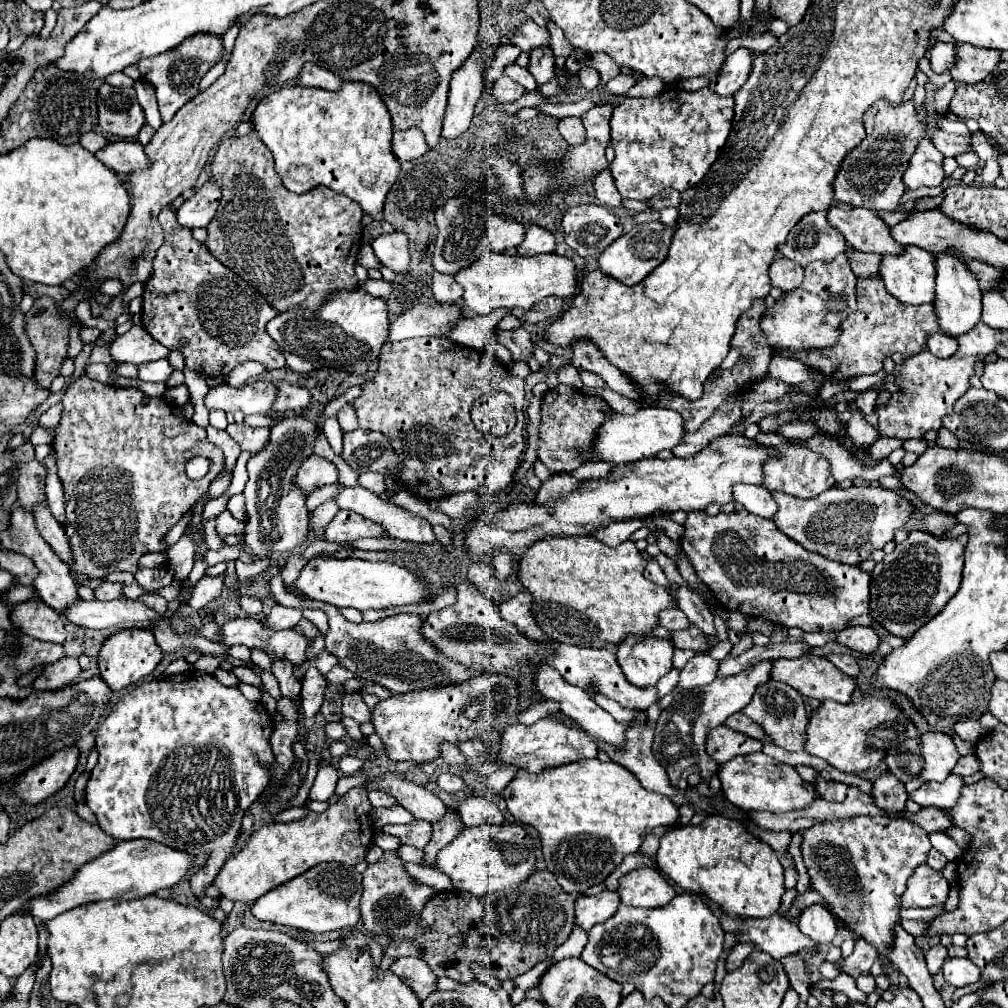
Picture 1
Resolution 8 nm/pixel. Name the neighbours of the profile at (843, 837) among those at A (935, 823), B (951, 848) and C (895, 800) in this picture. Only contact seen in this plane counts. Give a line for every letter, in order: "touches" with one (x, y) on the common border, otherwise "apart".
A: touches (916, 823)
B: touches (929, 841)
C: touches (892, 816)

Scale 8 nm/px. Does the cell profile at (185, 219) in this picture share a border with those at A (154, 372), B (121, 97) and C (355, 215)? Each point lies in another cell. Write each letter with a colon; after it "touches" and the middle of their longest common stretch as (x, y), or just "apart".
A: apart
B: apart
C: touches (219, 201)

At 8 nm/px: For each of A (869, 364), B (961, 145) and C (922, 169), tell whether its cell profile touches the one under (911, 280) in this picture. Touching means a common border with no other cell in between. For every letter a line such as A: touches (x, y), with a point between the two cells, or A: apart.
A: touches (896, 298)
B: apart
C: apart

